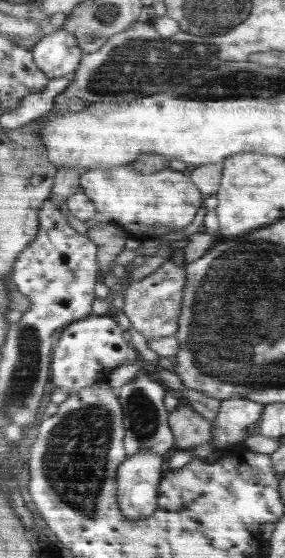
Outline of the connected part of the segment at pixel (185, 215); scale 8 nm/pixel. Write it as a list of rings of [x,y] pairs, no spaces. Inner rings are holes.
[[[131,163],[107,170],[89,169],[80,174],[79,181],[81,191],[95,204],[95,221],[114,221],[125,229],[126,237],[141,238],[149,226],[167,226],[167,233],[181,231],[191,224],[202,200],[191,178],[170,167],[149,175],[137,173]]]

